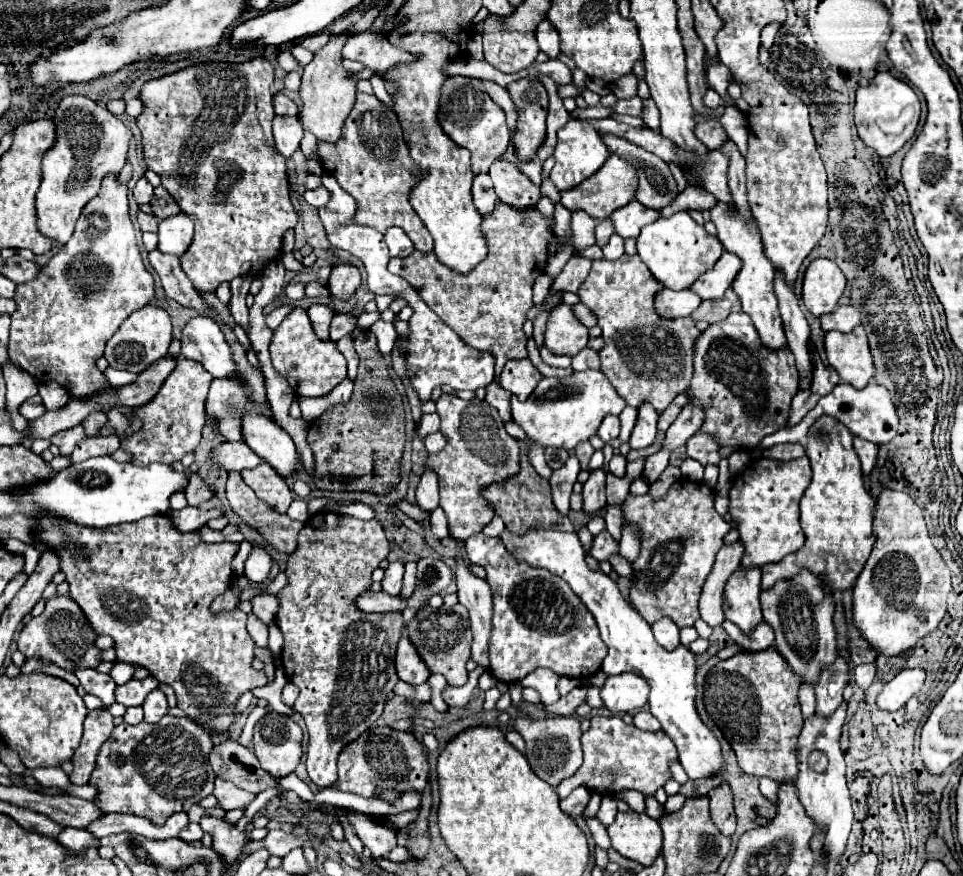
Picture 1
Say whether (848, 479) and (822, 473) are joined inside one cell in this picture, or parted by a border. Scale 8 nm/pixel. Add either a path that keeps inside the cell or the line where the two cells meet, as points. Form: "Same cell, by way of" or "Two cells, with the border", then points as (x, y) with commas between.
Same cell, by way of (834, 477)

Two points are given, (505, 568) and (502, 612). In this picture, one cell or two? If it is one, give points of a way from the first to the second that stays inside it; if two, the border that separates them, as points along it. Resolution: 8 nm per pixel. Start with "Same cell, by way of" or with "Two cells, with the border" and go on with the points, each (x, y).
Same cell, by way of (498, 602)

